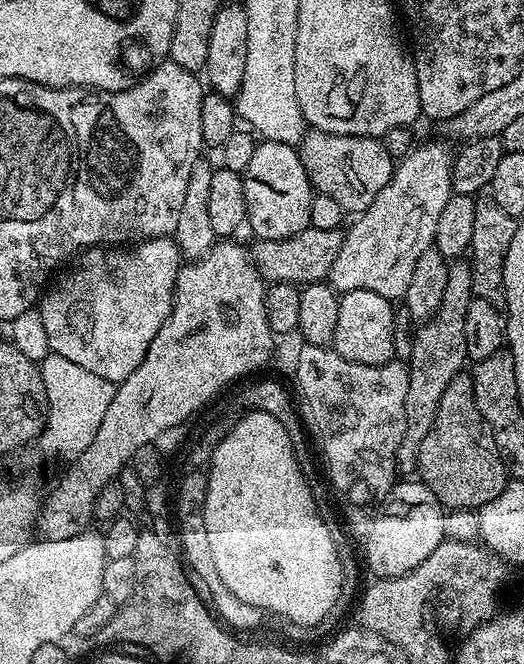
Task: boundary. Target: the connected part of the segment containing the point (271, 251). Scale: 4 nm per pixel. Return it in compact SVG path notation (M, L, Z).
M311 226L285 240L257 239L256 245L250 248L252 265L268 284L318 284L327 281L334 258L338 258L338 250L342 250L343 241L344 232L340 228L318 230Z

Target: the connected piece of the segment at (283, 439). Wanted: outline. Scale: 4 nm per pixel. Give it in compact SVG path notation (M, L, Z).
M245 411L244 416L236 425L229 427L225 431L224 437L216 444L216 449L212 459L206 468L208 485L206 486L206 502L204 503L204 521L206 522L206 538L210 538L210 554L214 554L214 570L218 570L218 575L222 578L222 583L234 598L242 598L250 606L263 608L265 613L273 617L281 616L281 621L290 624L300 624L304 628L323 625L323 620L332 612L332 607L340 600L340 591L344 588L344 568L345 565L338 558L336 549L338 540L330 534L330 530L324 525L324 518L321 509L316 509L316 500L312 497L312 488L308 485L308 480L304 477L304 472L300 469L300 464L296 461L296 448L292 435L274 418L274 414L265 412Z

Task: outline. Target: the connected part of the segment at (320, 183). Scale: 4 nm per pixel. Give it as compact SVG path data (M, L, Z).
M312 130L300 141L298 151L313 189L330 194L348 214L368 209L370 202L382 194L382 186L392 180L394 157L386 150L383 139L375 136L339 136Z

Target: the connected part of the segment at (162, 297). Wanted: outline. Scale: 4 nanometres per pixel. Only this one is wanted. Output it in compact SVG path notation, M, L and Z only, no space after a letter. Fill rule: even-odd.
M163 236L139 241L127 250L120 246L97 246L85 251L79 260L80 265L66 273L56 285L53 283L38 301L38 311L42 314L52 352L70 358L70 362L78 362L78 366L90 370L90 374L98 374L98 378L113 382L130 378L130 374L138 370L142 358L146 358L154 334L162 330L172 309L176 279L182 267L180 247L175 239Z

